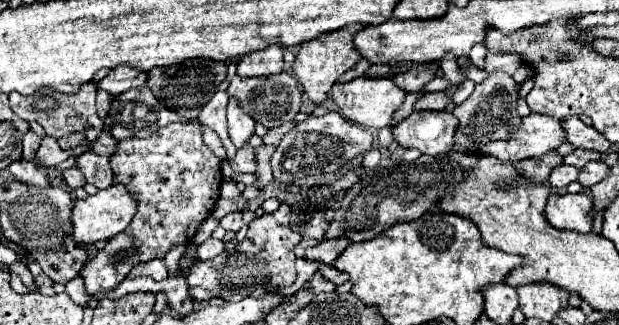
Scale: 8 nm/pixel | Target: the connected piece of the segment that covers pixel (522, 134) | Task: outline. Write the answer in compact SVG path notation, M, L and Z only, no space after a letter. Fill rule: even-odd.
M531 112L527 118L523 118L521 128L513 130L507 140L475 146L471 148L471 152L517 162L525 158L539 158L547 152L553 152L563 142L565 142L565 130L561 126L561 120Z

